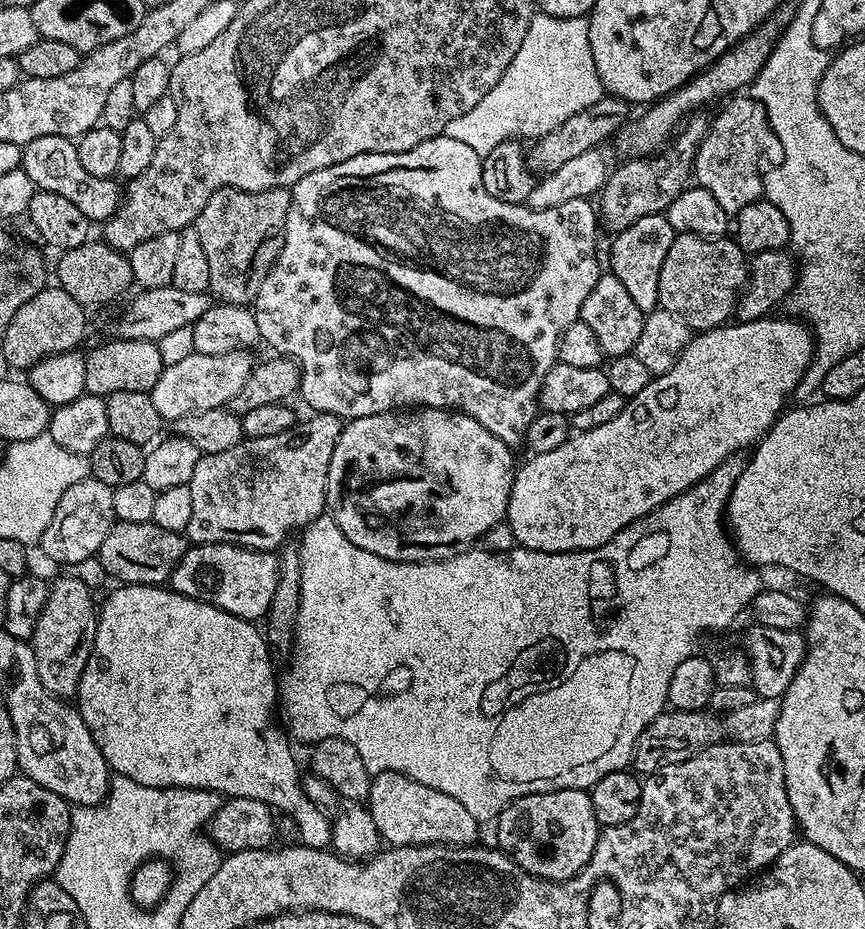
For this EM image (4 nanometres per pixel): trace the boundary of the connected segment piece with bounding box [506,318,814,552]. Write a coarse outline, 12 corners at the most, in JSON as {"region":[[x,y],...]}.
{"region":[[807,323],[693,335],[622,414],[515,469],[521,548],[602,546],[755,445]]}

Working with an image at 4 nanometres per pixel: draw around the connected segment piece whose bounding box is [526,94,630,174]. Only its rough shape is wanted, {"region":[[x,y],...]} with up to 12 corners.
{"region":[[607,94],[535,137],[528,167],[549,173],[603,140],[630,116]]}

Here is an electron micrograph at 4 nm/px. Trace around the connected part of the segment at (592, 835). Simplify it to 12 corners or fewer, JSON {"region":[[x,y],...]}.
{"region":[[582,788],[504,807],[500,851],[543,880],[569,880],[602,826]]}

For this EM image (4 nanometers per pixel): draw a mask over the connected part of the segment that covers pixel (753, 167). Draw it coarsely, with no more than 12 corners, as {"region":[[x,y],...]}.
{"region":[[727,99],[695,156],[728,215],[763,195],[784,147],[765,107]]}

